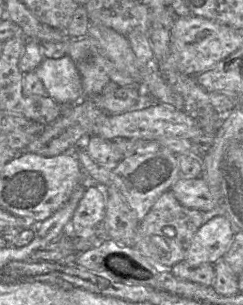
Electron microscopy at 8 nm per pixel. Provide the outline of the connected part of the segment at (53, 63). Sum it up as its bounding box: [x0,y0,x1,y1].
[34,56,84,106]

